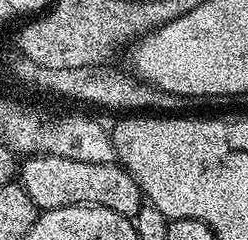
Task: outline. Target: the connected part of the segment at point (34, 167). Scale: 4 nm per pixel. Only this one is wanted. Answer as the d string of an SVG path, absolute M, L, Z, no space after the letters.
M34 154L19 163L18 181L40 212L71 206L101 206L133 219L146 205L134 176L116 162L86 164L86 160L70 160L66 156Z

